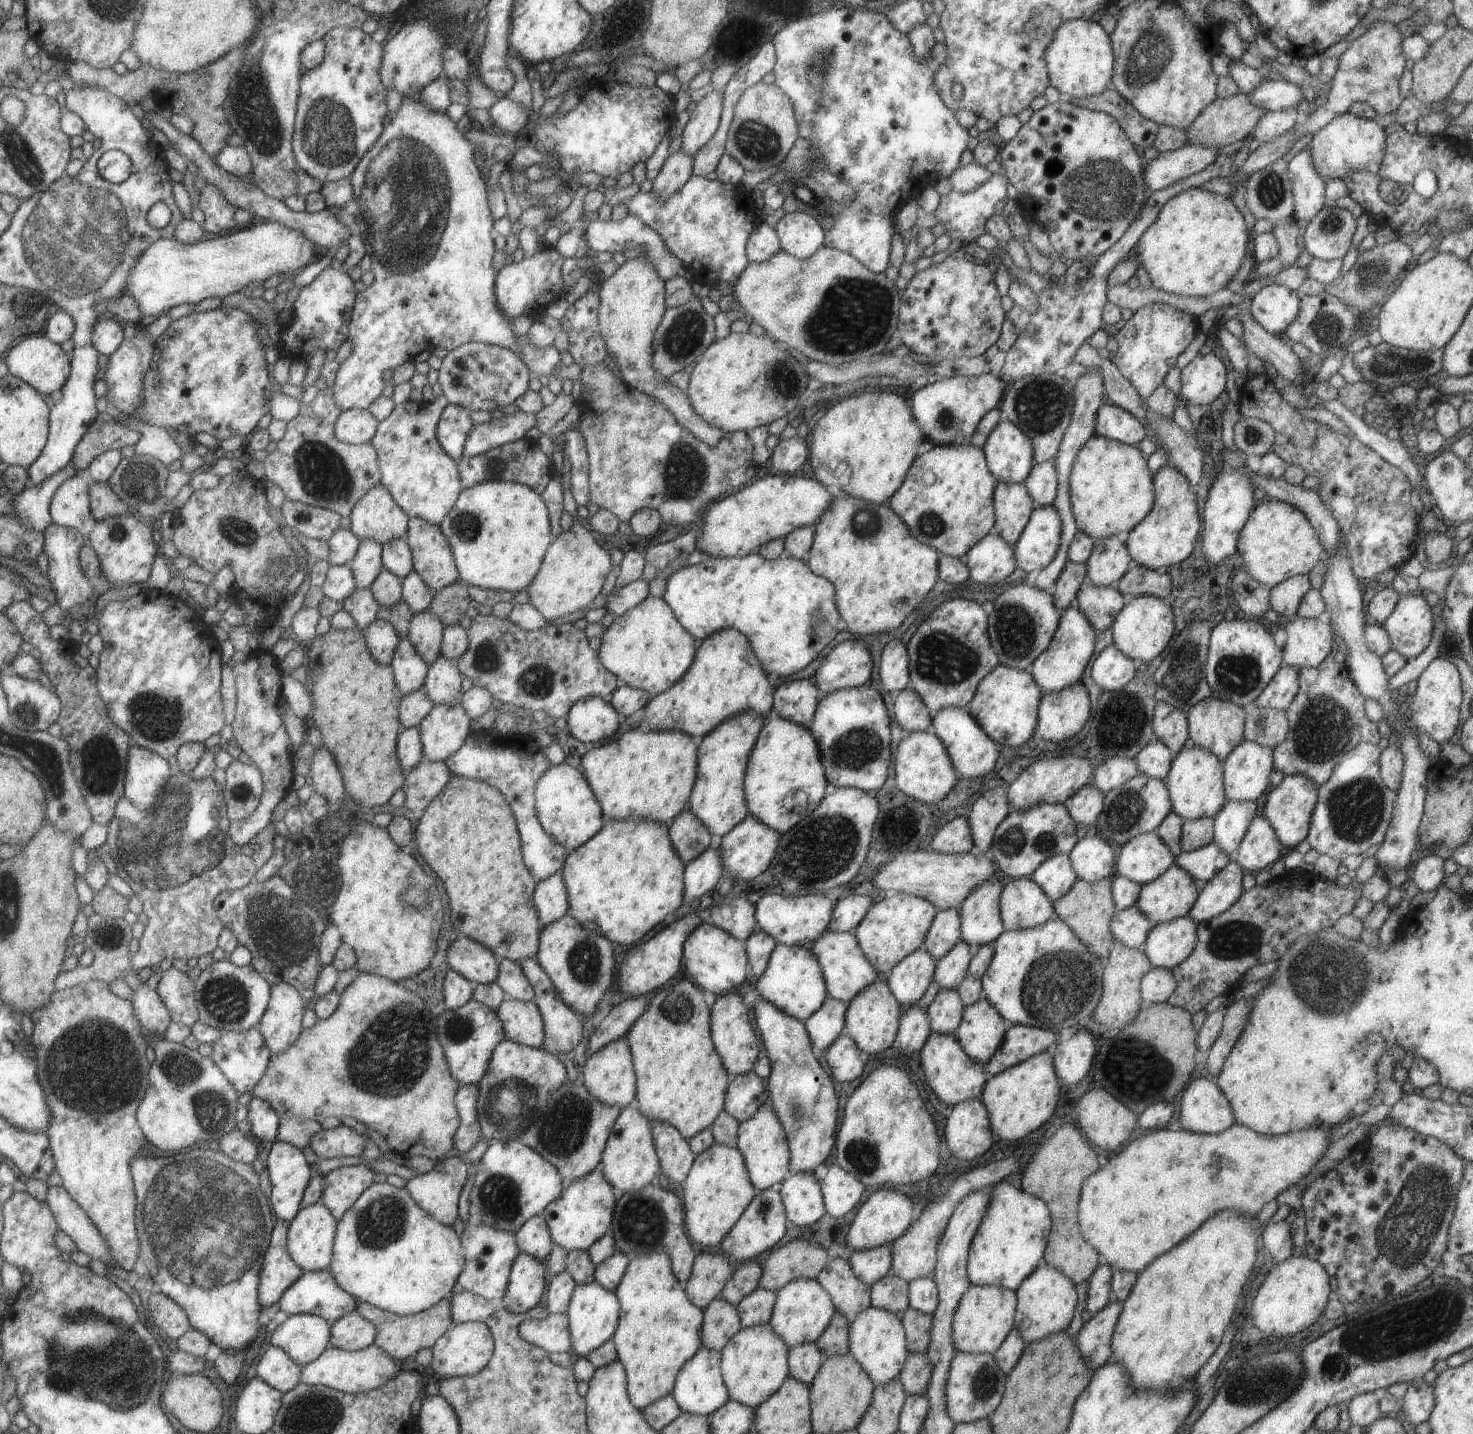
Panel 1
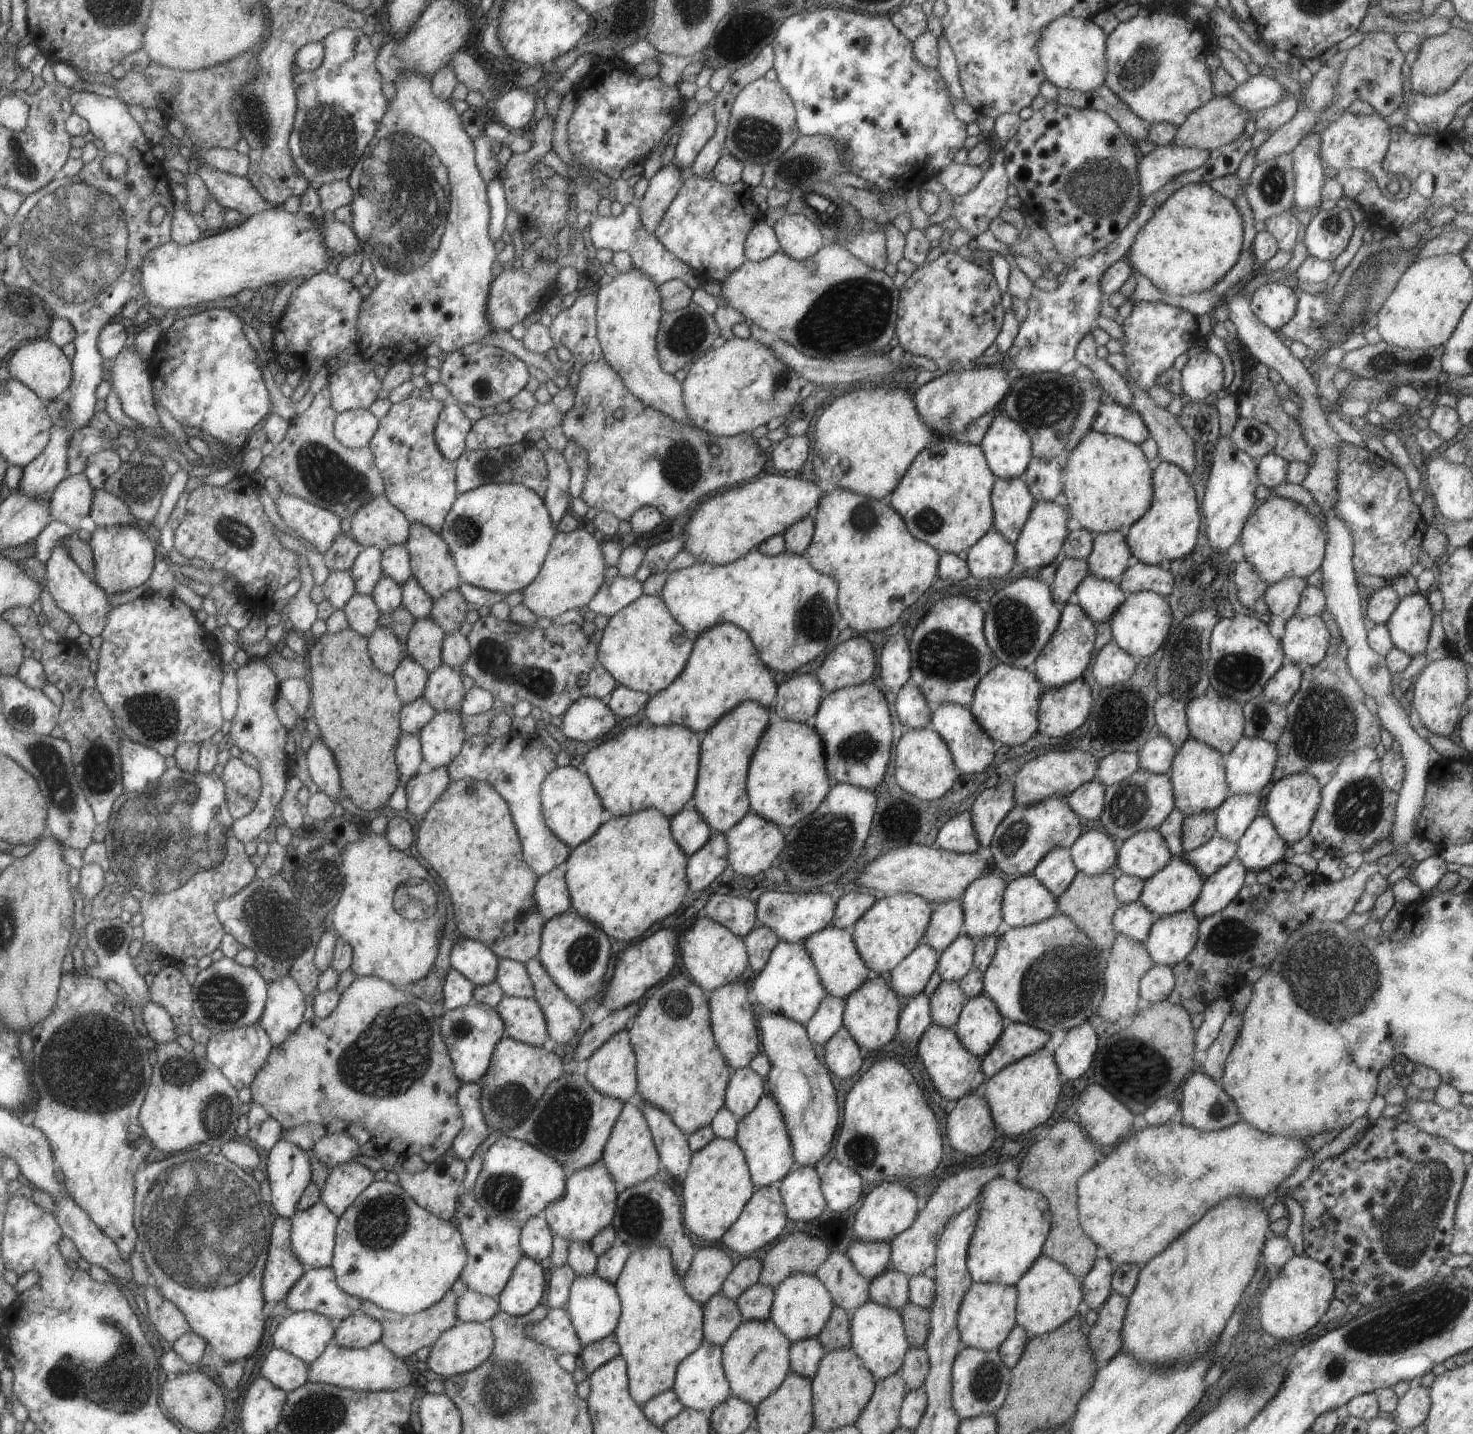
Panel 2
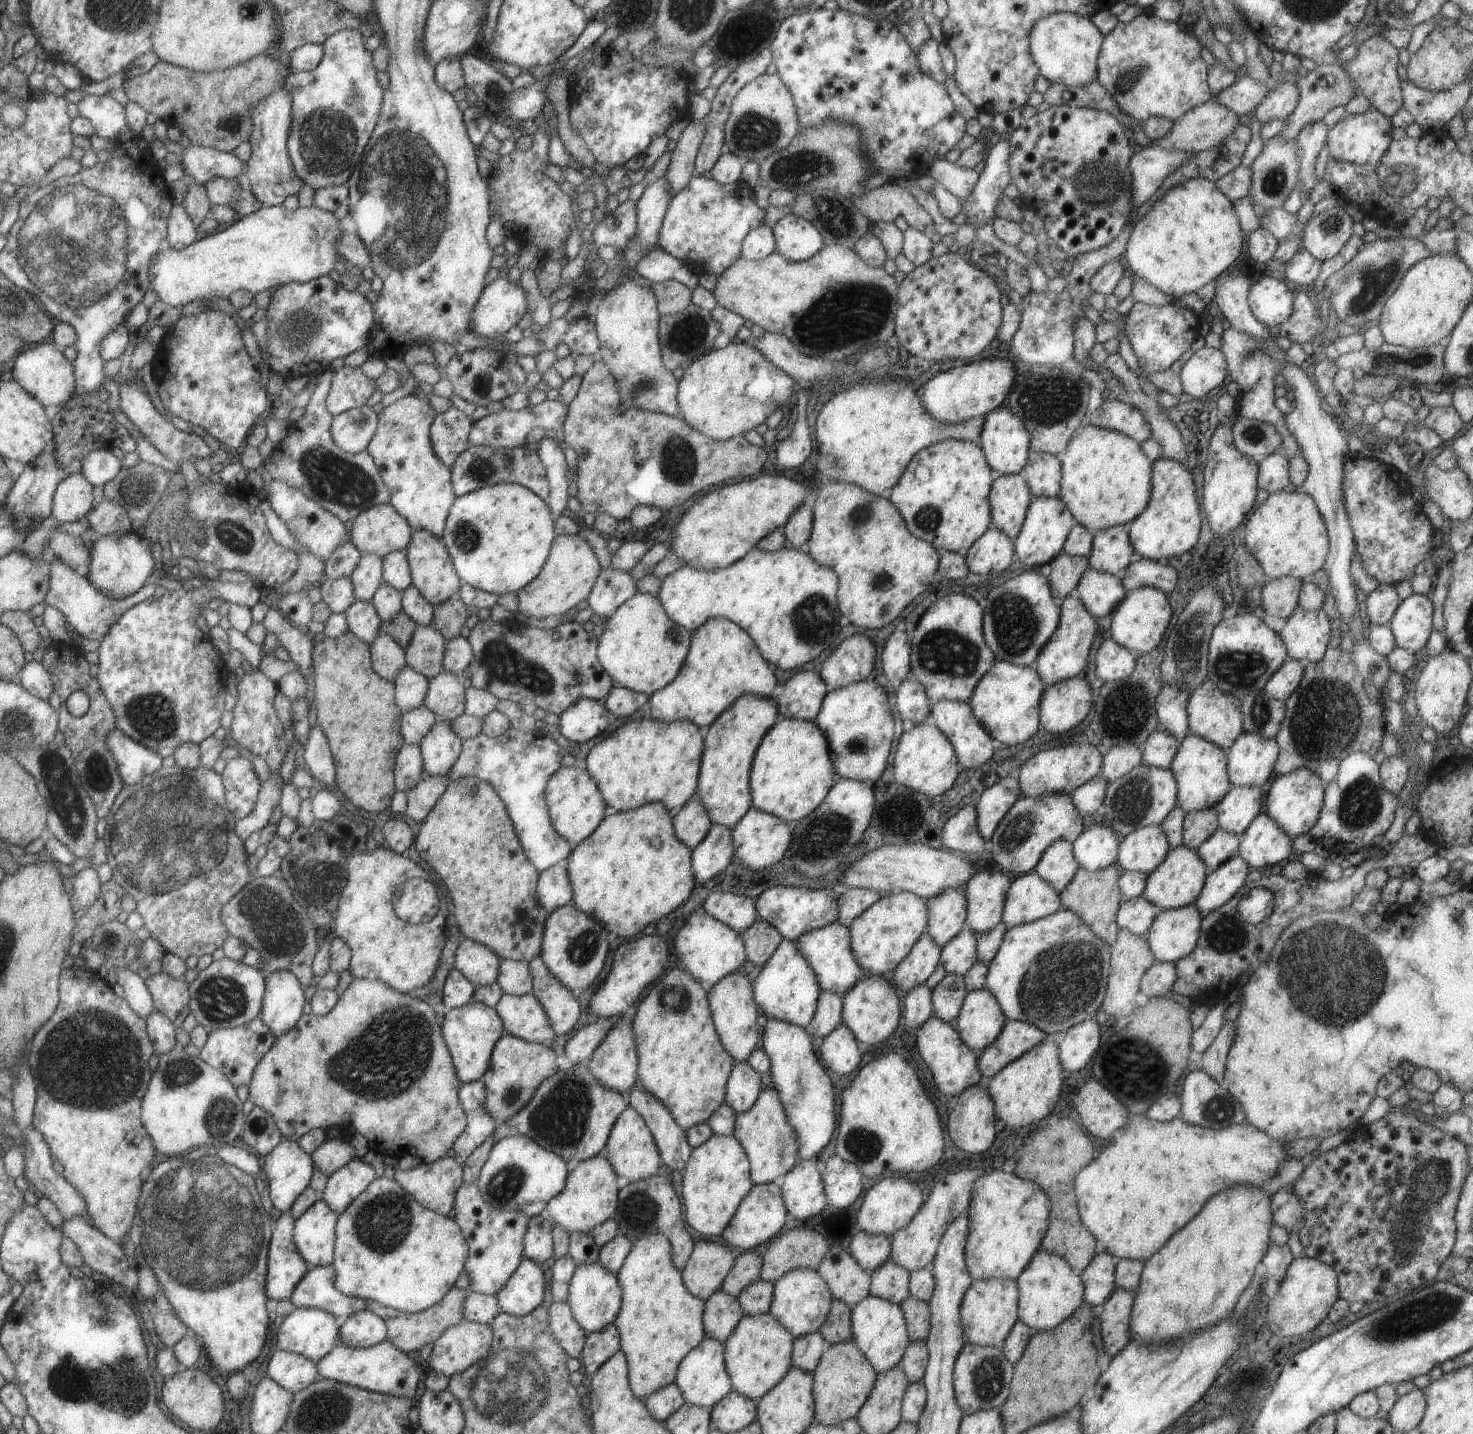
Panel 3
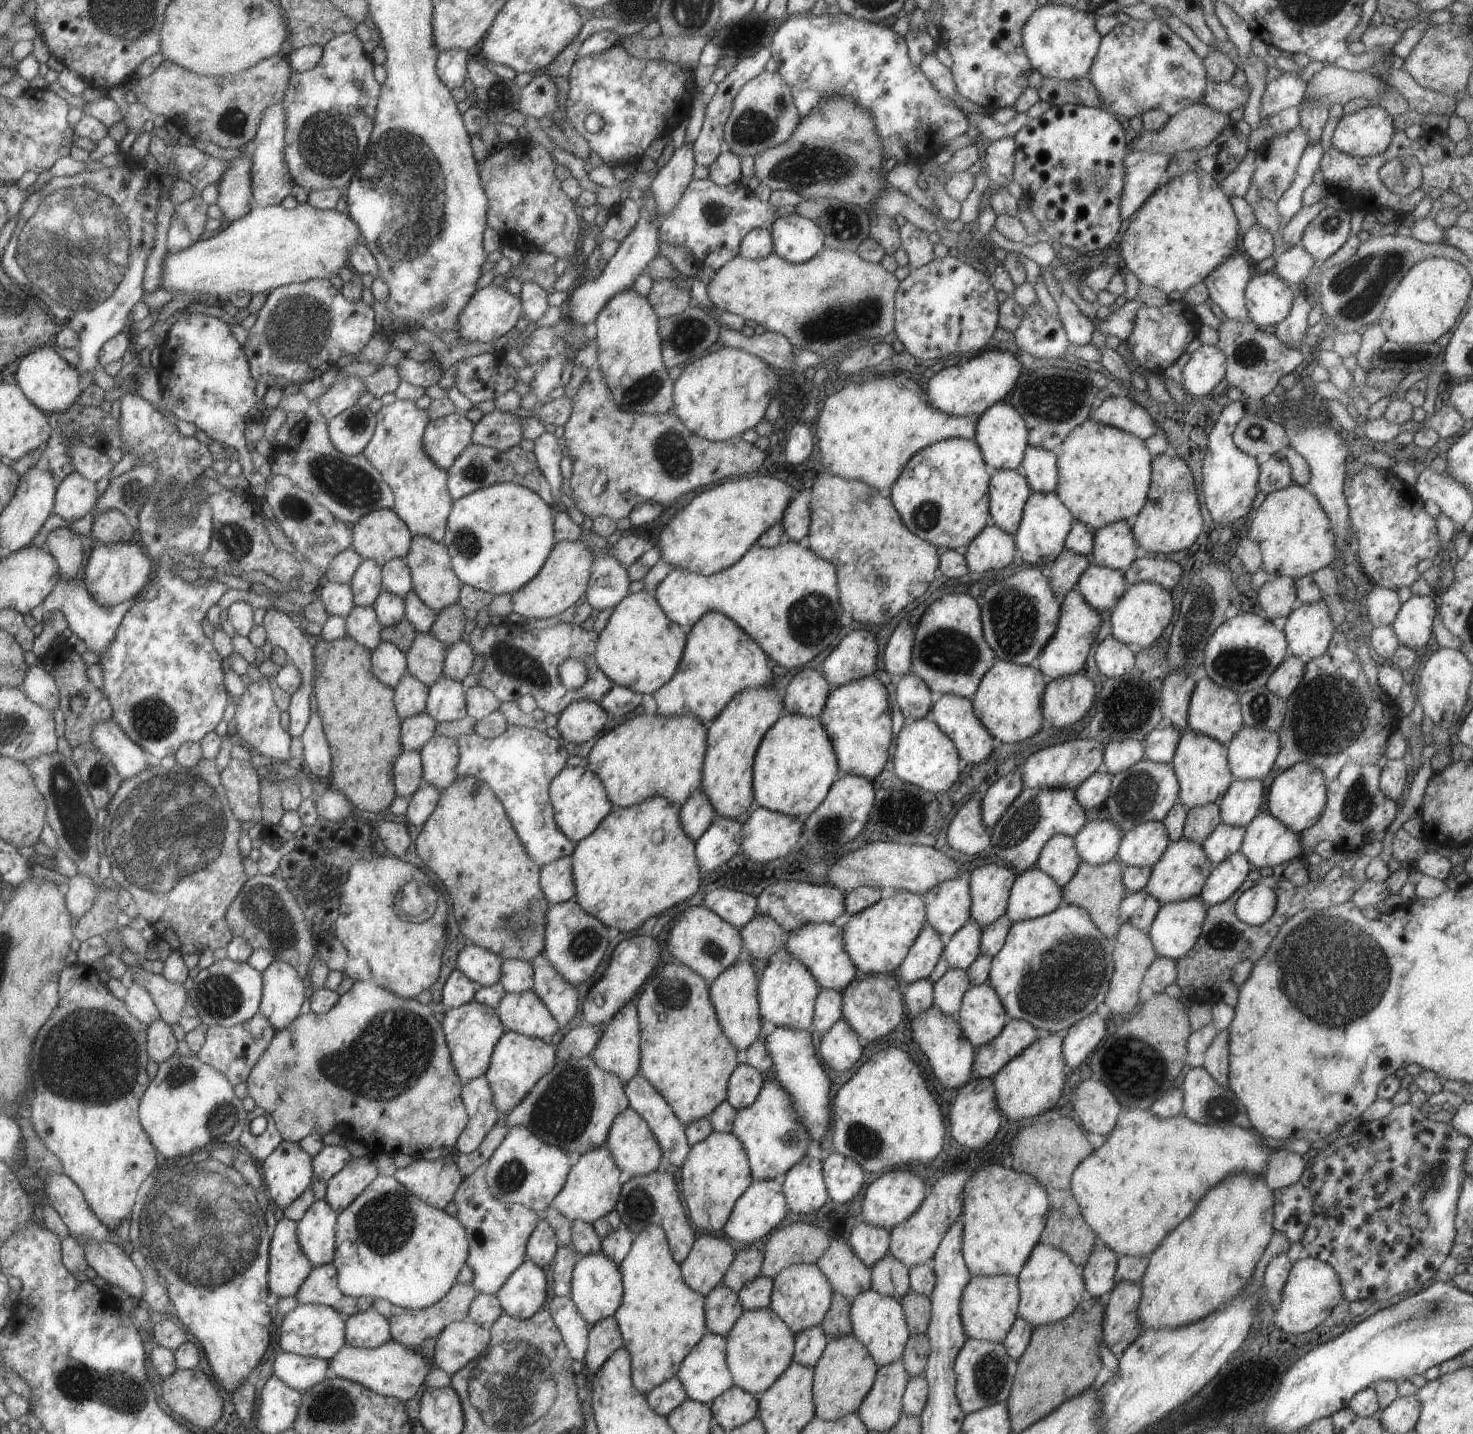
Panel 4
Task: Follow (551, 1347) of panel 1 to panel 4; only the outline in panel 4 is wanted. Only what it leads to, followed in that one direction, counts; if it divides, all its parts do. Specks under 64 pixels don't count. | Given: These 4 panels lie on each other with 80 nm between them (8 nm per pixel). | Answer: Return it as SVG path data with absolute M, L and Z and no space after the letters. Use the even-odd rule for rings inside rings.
M554 1295L549 1300L549 1314L574 1360L584 1360L588 1343L588 1322L577 1312L569 1295Z

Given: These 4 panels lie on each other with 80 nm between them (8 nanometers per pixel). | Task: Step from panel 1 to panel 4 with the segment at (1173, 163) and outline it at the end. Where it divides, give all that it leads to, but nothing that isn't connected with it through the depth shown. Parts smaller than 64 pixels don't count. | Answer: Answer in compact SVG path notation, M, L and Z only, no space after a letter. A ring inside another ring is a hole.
M1128 151L1123 157L1123 184L1119 199L1119 218L1124 220L1129 218L1137 210L1145 199L1164 181L1164 172L1170 156L1161 153L1138 153Z

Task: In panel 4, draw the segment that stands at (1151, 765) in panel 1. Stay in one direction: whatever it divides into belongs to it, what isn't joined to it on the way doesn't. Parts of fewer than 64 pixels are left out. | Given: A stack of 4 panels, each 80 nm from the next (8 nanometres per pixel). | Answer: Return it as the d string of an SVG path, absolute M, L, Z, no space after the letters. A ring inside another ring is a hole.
M1172 724L1163 728L1154 728L1147 736L1144 736L1144 756L1153 762L1171 762L1181 732Z

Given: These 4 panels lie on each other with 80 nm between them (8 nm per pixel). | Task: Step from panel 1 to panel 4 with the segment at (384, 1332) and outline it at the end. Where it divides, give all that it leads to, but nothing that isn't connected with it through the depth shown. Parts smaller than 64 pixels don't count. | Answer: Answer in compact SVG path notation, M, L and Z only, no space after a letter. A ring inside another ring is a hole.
M456 1281L443 1298L422 1309L401 1308L383 1299L374 1299L372 1307L387 1319L391 1340L416 1350L425 1339L436 1339L450 1322L467 1319L469 1305L478 1294L478 1290L475 1290L472 1284Z

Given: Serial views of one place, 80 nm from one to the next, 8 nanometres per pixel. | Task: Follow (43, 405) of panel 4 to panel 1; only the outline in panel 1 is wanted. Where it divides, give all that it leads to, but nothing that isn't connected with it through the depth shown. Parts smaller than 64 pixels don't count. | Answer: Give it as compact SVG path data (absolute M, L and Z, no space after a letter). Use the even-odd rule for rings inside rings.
M46 334L23 338L17 346L13 347L13 350L9 351L5 363L11 374L17 375L34 386L45 397L61 390L65 381L68 380L69 358L63 354L61 346L53 342Z

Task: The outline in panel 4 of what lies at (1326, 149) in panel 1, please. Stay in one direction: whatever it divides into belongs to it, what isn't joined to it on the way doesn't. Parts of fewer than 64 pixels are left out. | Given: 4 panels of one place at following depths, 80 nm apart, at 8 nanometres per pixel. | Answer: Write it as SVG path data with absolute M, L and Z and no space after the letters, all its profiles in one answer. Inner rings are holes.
M1377 104L1341 115L1331 134L1331 144L1339 152L1354 157L1381 154L1394 133L1392 117Z

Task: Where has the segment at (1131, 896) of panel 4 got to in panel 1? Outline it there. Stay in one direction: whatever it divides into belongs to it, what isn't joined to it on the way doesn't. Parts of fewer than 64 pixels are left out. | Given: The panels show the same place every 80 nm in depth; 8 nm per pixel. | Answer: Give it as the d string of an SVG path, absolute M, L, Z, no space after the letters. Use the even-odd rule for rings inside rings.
M1136 904L1116 910L1110 920L1110 931L1115 940L1121 941L1126 947L1140 949L1152 922L1138 909Z

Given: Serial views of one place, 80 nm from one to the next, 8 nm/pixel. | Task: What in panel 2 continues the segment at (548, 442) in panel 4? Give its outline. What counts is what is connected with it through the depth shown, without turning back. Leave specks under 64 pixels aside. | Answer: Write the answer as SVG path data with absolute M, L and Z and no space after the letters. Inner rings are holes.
M548 447L542 455L548 478L547 492L542 499L555 526L568 509L567 502L570 496L567 492L567 485L570 472L565 457L559 451Z

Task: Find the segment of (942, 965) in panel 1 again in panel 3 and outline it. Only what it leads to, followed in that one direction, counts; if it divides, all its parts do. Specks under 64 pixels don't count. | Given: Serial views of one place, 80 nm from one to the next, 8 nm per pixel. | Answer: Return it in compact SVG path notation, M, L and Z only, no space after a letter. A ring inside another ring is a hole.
M963 928L940 948L939 963L947 973L963 976L977 960L976 939L973 929Z

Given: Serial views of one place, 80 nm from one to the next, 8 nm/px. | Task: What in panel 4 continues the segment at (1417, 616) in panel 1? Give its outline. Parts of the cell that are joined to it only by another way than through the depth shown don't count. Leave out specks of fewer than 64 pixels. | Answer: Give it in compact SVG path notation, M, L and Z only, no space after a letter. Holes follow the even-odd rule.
M1411 595L1400 604L1390 624L1399 644L1420 651L1431 638L1435 614L1438 606L1434 595Z

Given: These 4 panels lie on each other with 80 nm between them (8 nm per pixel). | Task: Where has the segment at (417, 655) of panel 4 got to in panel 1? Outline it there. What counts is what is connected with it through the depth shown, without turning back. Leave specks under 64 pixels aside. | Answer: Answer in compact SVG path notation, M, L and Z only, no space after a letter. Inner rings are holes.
M428 610L414 614L409 621L407 637L427 666L440 655L443 631L441 621Z

